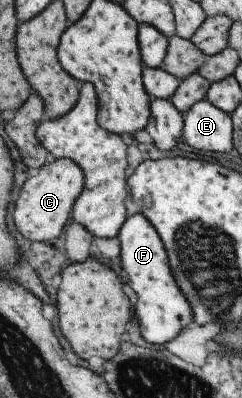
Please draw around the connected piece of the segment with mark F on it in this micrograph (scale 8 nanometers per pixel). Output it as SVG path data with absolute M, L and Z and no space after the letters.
M142 214L129 216L119 230L121 264L134 290L135 316L142 336L152 344L173 341L193 320L193 310L186 295L178 286L162 239L152 223Z

